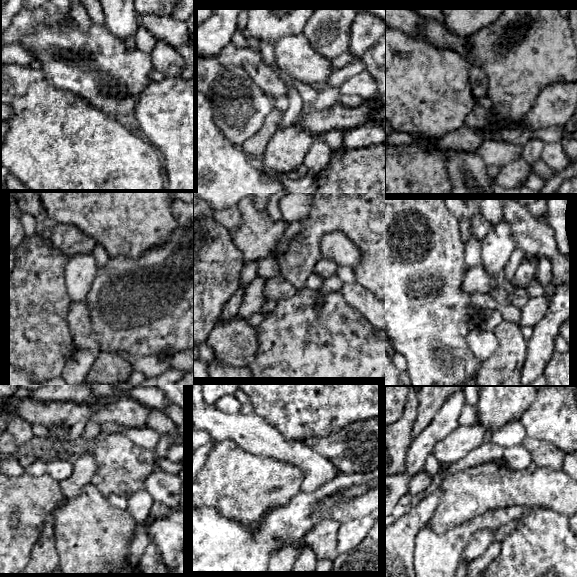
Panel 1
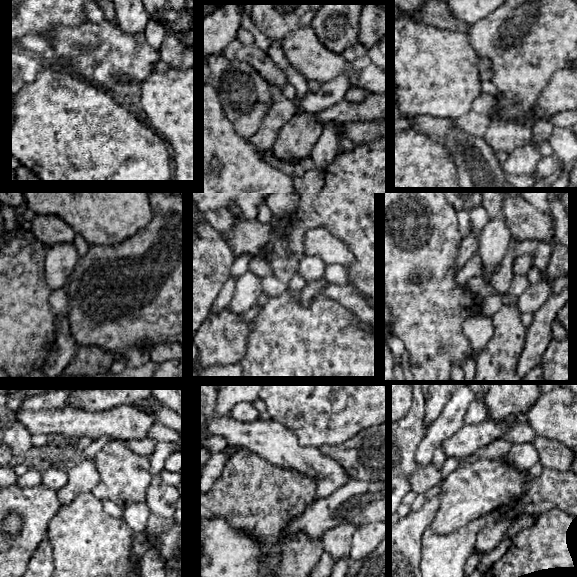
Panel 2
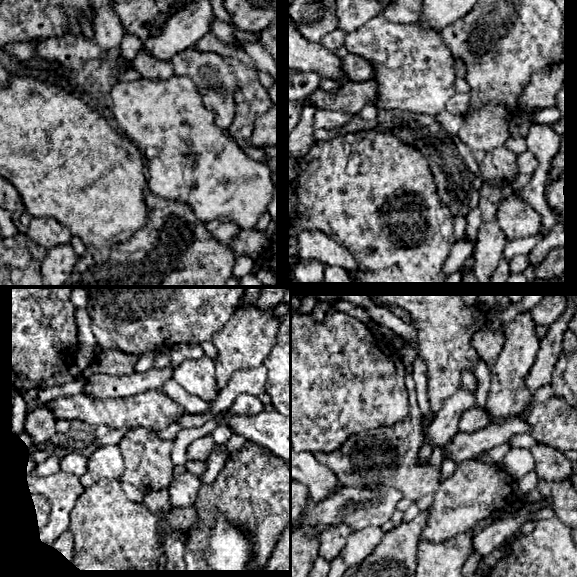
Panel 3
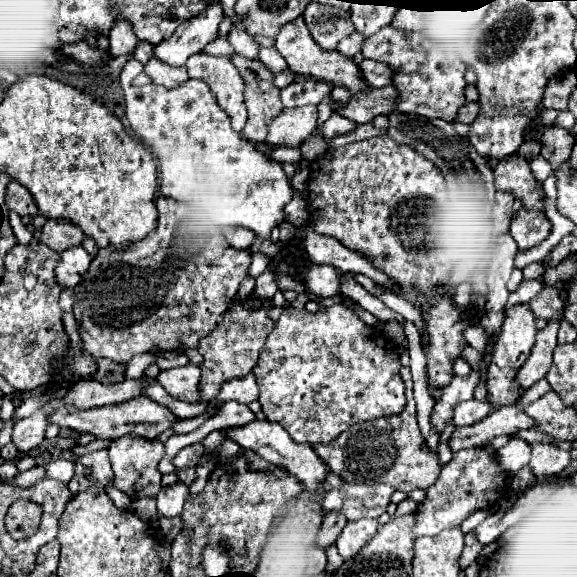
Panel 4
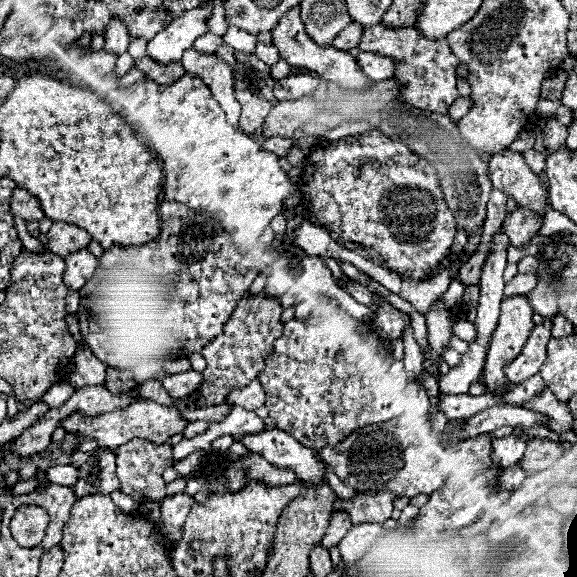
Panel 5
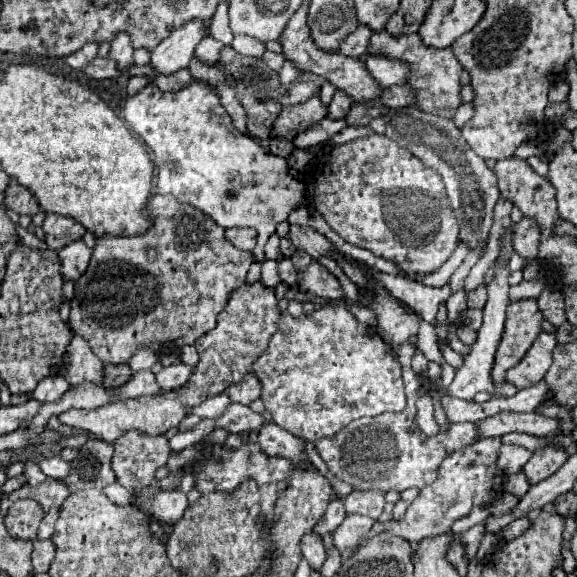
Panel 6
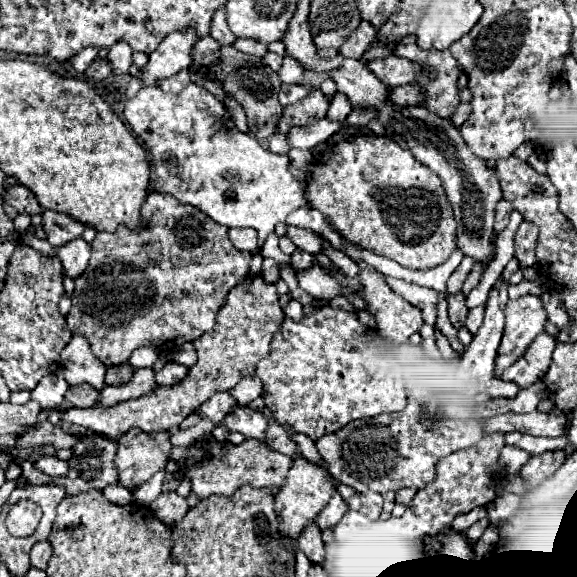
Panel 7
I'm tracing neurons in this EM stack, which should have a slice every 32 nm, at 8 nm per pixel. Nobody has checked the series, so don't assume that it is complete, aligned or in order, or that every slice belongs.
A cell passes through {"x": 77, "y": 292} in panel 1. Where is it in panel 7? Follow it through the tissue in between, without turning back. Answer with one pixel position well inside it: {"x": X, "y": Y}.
{"x": 75, "y": 256}

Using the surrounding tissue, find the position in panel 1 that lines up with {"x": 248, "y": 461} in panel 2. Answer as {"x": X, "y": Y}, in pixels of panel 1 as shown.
{"x": 233, "y": 454}

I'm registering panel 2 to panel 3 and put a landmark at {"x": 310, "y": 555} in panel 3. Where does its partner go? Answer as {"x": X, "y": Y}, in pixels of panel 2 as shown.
{"x": 315, "y": 549}

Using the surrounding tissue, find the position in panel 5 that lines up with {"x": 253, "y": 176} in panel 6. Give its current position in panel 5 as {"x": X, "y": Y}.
{"x": 247, "y": 170}

